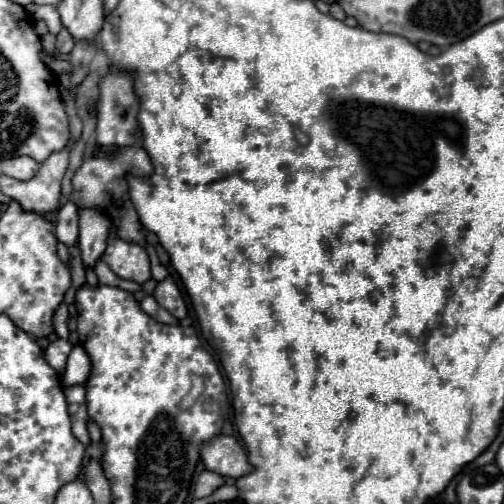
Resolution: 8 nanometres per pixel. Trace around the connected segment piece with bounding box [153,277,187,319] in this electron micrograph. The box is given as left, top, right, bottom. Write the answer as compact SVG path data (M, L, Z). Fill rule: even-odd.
M171 277L163 279L157 283L155 287L155 293L153 293L155 301L165 307L171 315L175 315L177 319L183 319L187 315L187 307L185 307L185 301L183 301L183 295L179 291L179 287L173 283Z

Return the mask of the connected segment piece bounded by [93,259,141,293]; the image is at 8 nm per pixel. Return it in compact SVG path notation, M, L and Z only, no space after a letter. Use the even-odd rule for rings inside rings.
M97 261L95 263L95 273L97 273L97 279L103 283L103 285L113 285L113 287L121 287L121 289L127 289L127 291L131 291L131 293L135 293L135 291L139 291L141 289L141 285L137 285L137 283L133 283L133 281L125 281L125 279L119 279L107 265L105 265L105 261Z

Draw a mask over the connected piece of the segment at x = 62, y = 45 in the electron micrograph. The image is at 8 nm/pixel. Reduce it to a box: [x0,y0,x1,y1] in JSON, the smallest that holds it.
[57,27,75,53]

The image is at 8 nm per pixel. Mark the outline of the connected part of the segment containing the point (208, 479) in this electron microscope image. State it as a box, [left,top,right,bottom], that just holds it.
[195,471,225,497]

